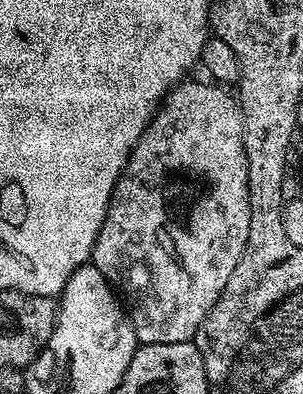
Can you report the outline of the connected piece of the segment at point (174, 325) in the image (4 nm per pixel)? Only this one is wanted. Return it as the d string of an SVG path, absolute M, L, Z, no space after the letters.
M183 80L166 94L162 104L158 107L158 112L151 119L149 127L136 143L134 150L130 152L128 163L110 196L108 211L104 215L104 223L96 237L92 254L92 264L103 273L110 285L124 298L128 306L129 324L135 329L138 341L144 345L194 341L202 328L202 320L208 315L208 311L212 311L224 287L228 287L228 279L232 279L232 271L236 271L236 263L240 263L240 255L248 243L248 227L250 226L248 159L244 147L242 106L238 104L235 94L229 88L211 83L209 80L206 80L207 82L190 80Z

